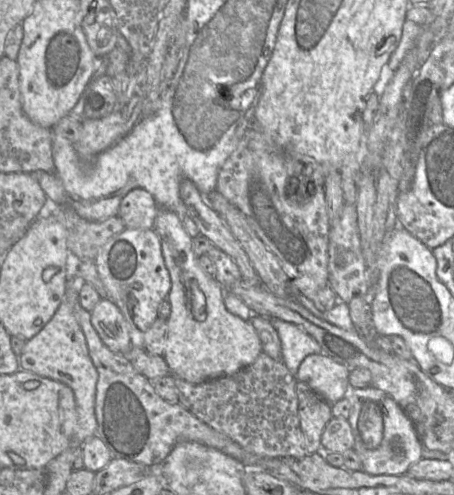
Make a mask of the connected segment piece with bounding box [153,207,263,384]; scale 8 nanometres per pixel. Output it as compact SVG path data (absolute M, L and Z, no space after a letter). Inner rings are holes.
M159 208L154 231L159 236L165 265L171 278L171 289L167 299L171 313L167 319L168 332L163 358L171 375L192 384L232 375L252 364L262 353L261 340L252 323L230 313L224 304L226 289L200 267L198 258L192 250L192 238L185 231L179 216L167 209Z

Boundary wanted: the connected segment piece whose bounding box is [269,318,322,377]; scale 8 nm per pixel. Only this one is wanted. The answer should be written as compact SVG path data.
M269 318L281 341L282 362L296 377L304 358L310 354L322 353L318 342L293 323L279 318Z

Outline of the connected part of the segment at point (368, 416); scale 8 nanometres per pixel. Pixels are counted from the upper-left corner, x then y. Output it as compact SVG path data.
M350 388L346 397L352 408L347 419L354 435L354 450L362 462L362 470L371 475L403 475L409 467L422 459L422 443L419 440L415 427L404 410L380 389Z

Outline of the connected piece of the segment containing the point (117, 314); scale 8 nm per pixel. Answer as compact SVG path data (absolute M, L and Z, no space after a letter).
M101 299L91 311L91 323L102 342L116 353L131 347L129 326L120 309L108 299Z

